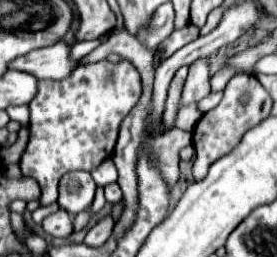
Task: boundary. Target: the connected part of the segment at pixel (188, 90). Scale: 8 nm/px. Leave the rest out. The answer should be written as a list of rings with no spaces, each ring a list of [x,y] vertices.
[[[199,57],[197,61],[193,61],[189,65],[189,75],[183,87],[183,95],[181,95],[181,105],[193,103],[193,101],[201,101],[205,95],[209,95],[211,87],[209,87],[209,57]]]

